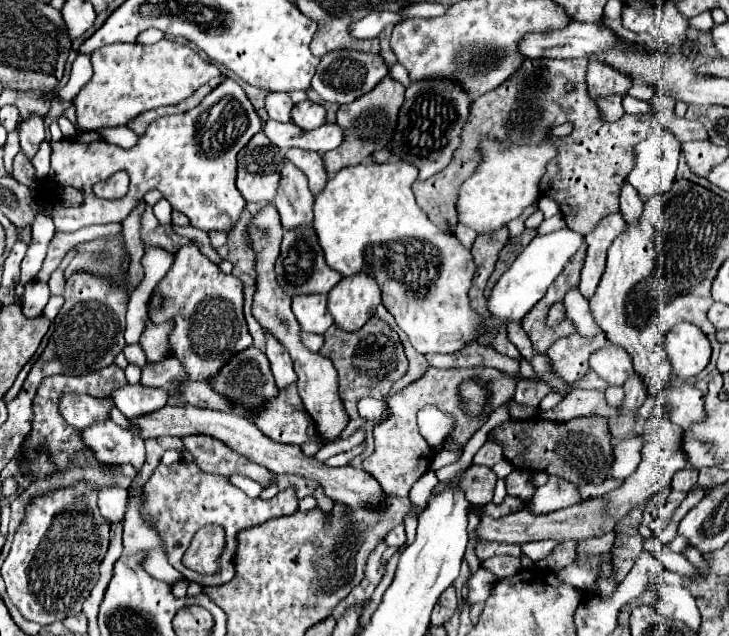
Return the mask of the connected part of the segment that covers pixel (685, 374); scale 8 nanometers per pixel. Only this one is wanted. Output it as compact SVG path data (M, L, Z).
M688 322L676 324L666 334L664 348L670 358L674 374L680 378L690 378L700 374L710 362L712 354L712 346L706 334L698 326Z

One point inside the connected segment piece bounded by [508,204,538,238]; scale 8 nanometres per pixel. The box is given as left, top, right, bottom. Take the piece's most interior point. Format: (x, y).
(516, 227)

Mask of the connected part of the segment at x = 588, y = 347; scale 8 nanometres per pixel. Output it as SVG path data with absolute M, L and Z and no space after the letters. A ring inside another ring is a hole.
M570 334L554 342L548 350L548 356L552 360L556 374L562 376L568 384L572 384L590 370L588 366L590 354L602 348L604 344L606 344L606 338L602 334L596 336L594 340L586 340L580 334Z

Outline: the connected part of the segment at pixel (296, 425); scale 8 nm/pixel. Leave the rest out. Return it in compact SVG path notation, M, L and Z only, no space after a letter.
M294 384L280 390L278 398L270 400L252 422L274 442L302 446L310 440L320 440Z

